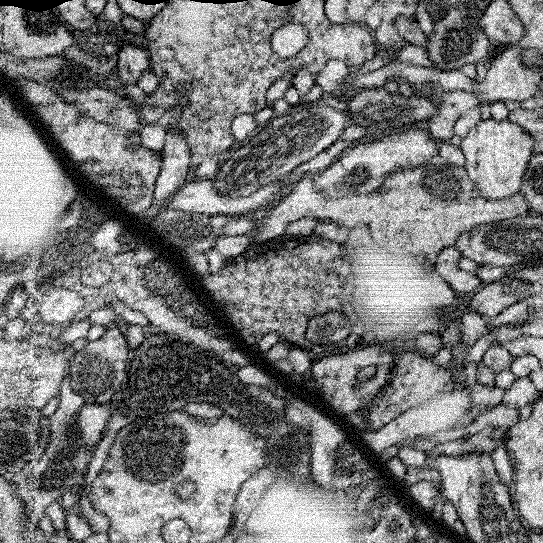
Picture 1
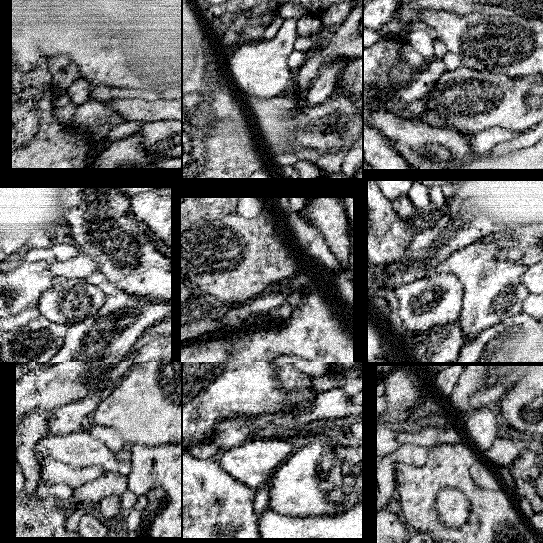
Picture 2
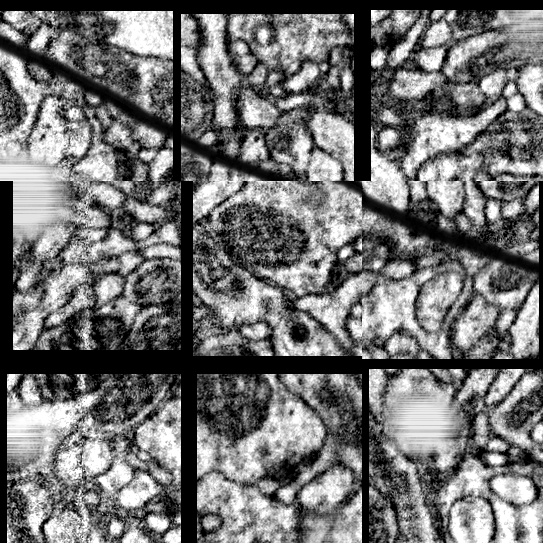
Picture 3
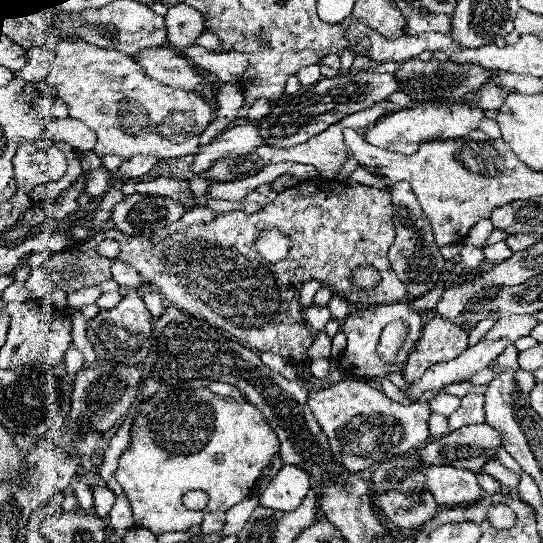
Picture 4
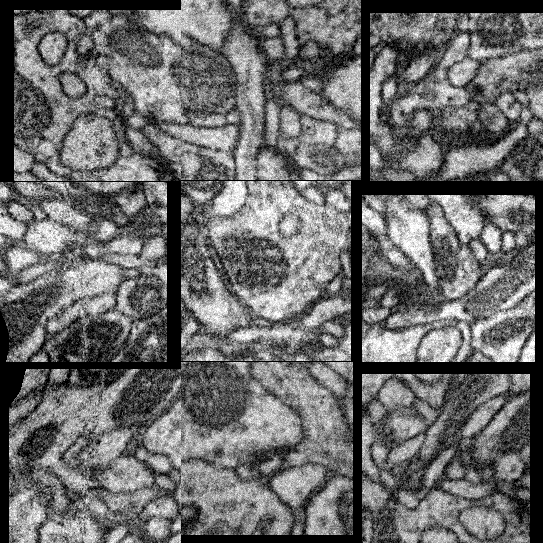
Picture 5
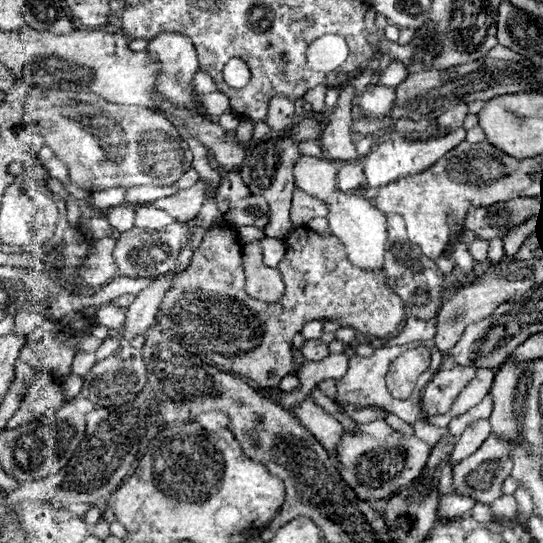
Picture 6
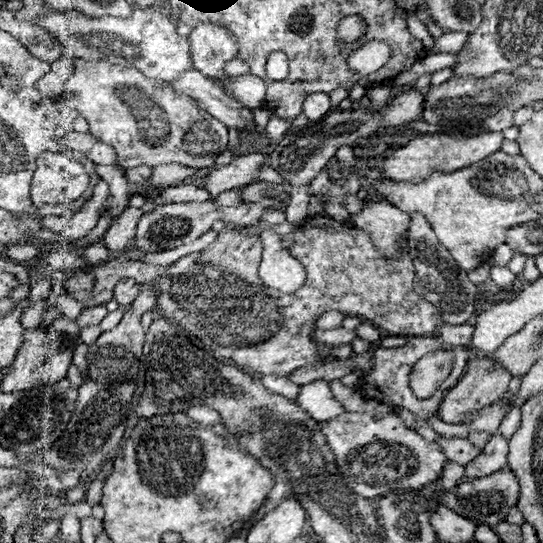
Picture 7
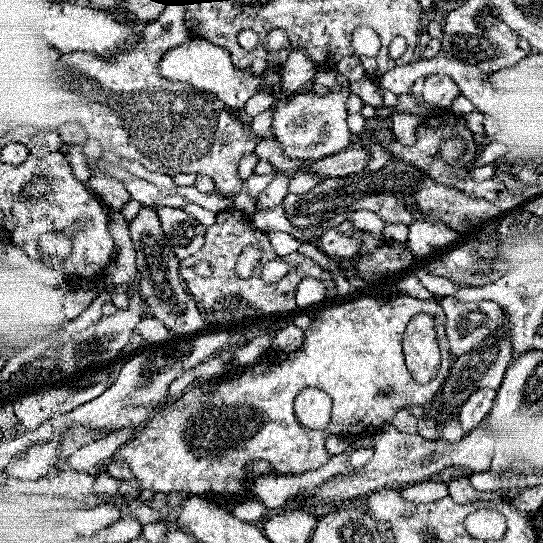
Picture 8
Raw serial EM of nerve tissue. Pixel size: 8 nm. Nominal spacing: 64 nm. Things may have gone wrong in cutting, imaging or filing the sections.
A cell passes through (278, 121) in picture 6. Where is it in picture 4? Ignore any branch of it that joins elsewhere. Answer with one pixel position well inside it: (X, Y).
(309, 76)

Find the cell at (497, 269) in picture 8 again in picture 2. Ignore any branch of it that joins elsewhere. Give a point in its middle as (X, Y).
(387, 238)

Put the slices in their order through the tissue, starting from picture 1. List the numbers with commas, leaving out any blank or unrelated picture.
1, 4, 7, 6, 3, 5, 2, 8

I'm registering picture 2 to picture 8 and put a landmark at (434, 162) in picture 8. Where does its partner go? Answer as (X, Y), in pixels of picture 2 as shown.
(375, 87)

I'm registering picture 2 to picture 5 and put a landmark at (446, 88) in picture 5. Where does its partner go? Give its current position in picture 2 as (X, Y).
(353, 41)

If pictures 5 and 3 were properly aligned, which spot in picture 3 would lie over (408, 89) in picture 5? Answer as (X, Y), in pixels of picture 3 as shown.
(386, 80)

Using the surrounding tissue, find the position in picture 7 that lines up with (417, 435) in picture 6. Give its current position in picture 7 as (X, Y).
(433, 443)

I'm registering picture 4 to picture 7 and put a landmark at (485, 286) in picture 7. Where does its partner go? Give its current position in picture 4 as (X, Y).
(454, 260)

